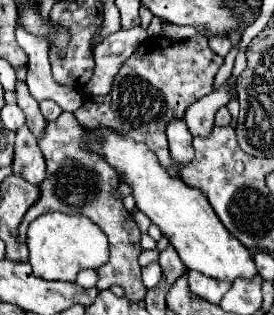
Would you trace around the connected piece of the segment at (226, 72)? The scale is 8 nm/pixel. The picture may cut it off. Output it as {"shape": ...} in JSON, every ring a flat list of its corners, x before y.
{"shape":[[238,43,235,47,233,47,229,52,229,54,227,54,227,56,225,57,223,65,218,70,214,78,213,90,219,88,219,86,221,86,232,75,232,69,234,66,236,55,239,50,239,46,240,43]]}

